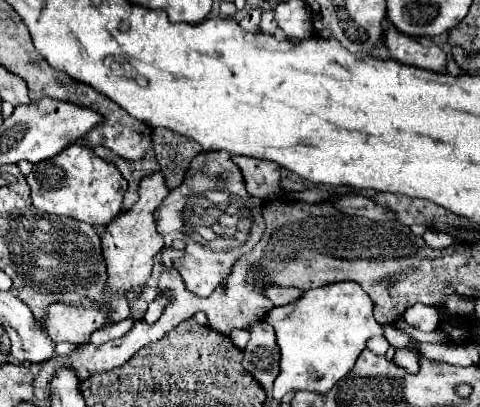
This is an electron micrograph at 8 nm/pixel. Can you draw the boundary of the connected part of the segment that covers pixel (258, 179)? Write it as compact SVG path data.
M232 155L232 161L240 167L250 195L262 201L282 197L280 167L276 167L276 163L268 163L252 157L238 157L238 155Z

